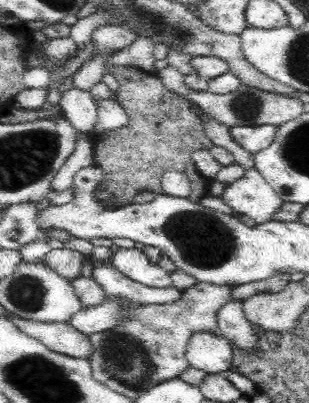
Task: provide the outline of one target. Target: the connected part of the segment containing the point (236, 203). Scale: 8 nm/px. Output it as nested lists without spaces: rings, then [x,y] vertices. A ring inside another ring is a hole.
[[[255,165],[248,167],[240,179],[226,184],[221,198],[236,215],[247,215],[257,224],[268,221],[282,202]]]

